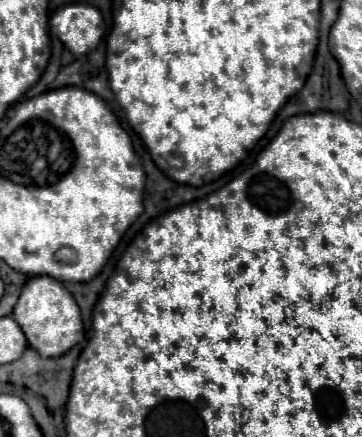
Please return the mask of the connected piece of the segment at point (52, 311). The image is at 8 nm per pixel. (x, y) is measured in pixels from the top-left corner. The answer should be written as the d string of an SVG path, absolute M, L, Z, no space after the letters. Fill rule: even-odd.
M46 275L32 277L24 285L12 317L16 319L16 323L20 323L20 329L24 331L28 345L36 349L40 357L60 357L84 339L82 317L74 297L68 293L68 289L60 281Z

